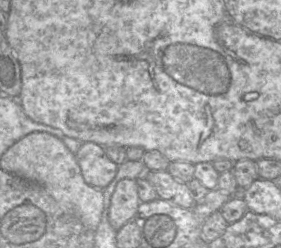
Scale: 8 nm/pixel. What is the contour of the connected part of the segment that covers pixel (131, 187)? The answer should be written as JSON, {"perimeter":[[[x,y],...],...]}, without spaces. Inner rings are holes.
{"perimeter":[[[122,179],[119,181],[112,194],[109,208],[111,226],[118,231],[127,222],[133,220],[140,203],[136,180]]]}

